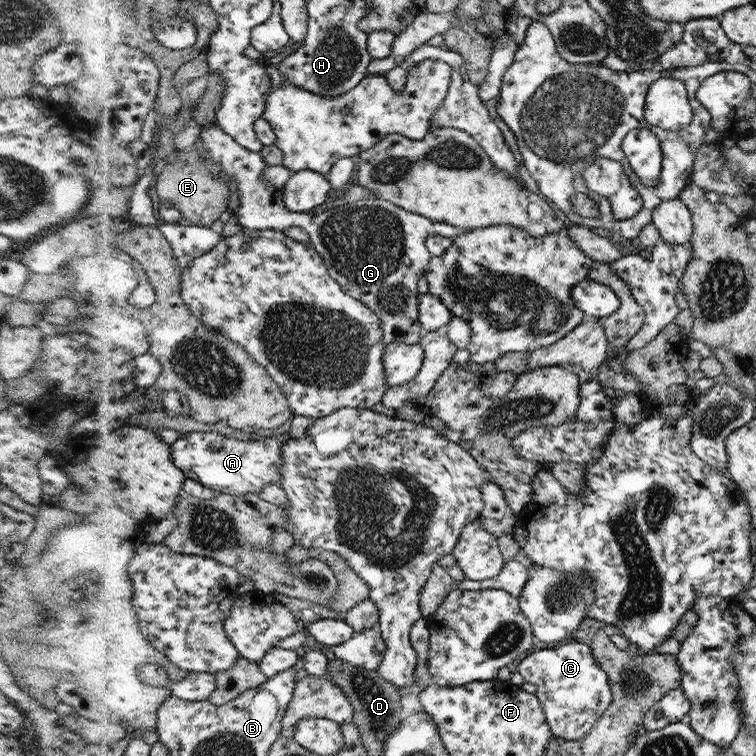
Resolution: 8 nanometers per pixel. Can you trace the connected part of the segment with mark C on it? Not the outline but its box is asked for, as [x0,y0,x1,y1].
[518,640,613,740]

